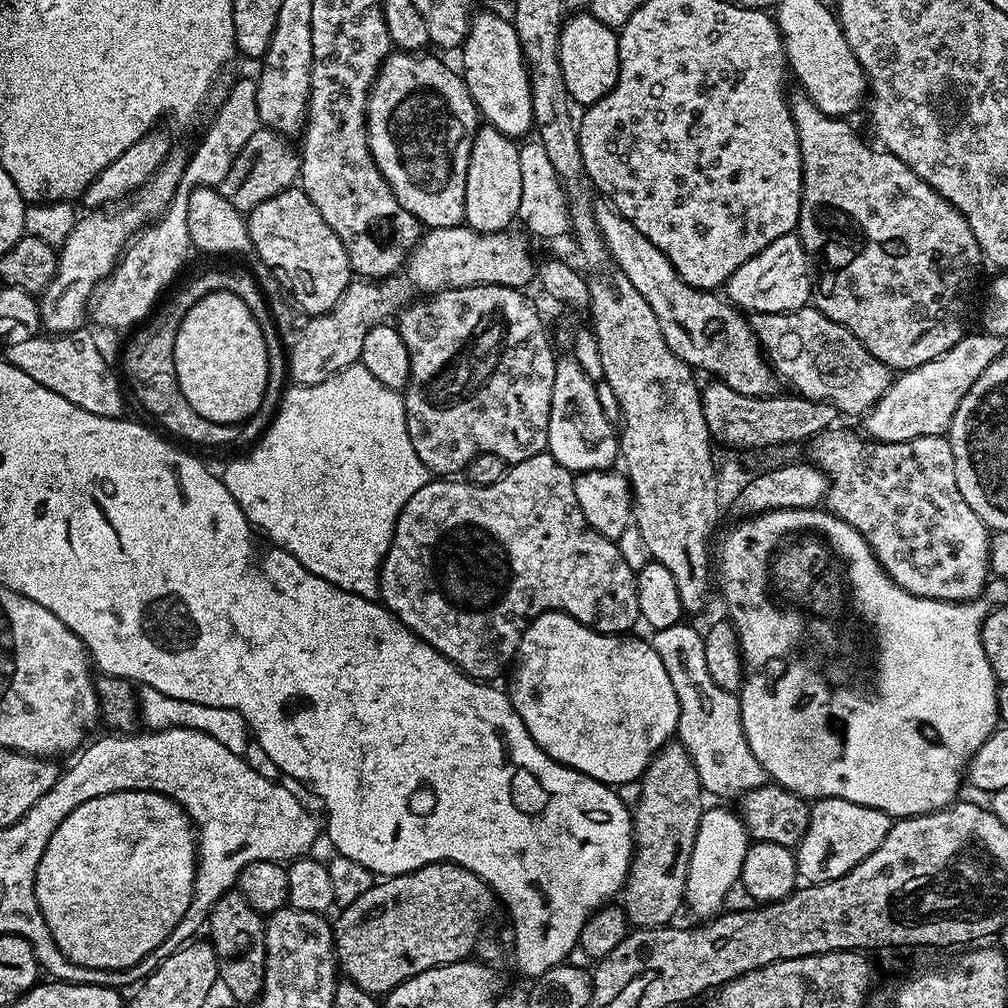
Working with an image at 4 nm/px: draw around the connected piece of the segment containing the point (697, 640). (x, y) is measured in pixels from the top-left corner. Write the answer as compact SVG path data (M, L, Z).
M681 622L655 629L651 635L652 648L658 658L662 658L662 666L666 666L666 674L670 674L670 682L674 682L678 694L680 721L676 731L679 743L690 754L705 793L739 798L750 790L761 788L766 782L766 773L744 737L740 697L710 678L702 632Z

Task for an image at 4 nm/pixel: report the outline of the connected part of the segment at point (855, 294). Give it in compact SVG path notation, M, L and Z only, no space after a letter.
M797 94L791 97L790 107L792 109L792 117L794 118L794 124L798 130L798 140L800 142L800 153L802 154L802 178L804 179L804 190L802 194L802 206L800 207L800 222L798 225L798 235L801 242L804 244L804 249L810 254L816 252L820 255L820 272L818 268L818 275L814 280L814 307L822 314L826 314L826 318L830 318L834 322L838 322L842 326L846 326L846 330L850 330L850 334L854 334L854 338L858 338L858 342L862 342L862 346L866 346L866 350L870 350L870 354L874 354L874 358L878 358L886 367L893 370L907 370L909 368L917 368L922 366L926 362L934 362L934 358L938 358L942 354L946 354L946 350L950 350L950 346L957 344L959 340L966 334L966 328L964 323L968 320L968 299L972 296L972 287L976 284L976 279L980 276L980 264L982 265L982 257L980 255L980 247L978 242L974 238L974 234L970 230L970 226L966 222L966 218L956 209L953 204L946 202L946 198L942 198L942 194L938 194L933 190L929 184L922 182L922 178L918 178L918 174L914 174L914 170L910 170L910 166L906 166L906 162L902 162L902 158L898 158L894 153L887 150L881 150L879 147L871 148L854 129L848 125L847 119L839 116L831 116L830 114L824 114L822 110L818 108L811 100L809 96L803 94Z

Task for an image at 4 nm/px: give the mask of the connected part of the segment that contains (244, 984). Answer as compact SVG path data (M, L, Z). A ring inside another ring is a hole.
M233 890L227 892L213 906L208 916L206 925L207 935L210 937L212 949L216 952L216 961L220 967L219 983L236 1000L248 1006L255 1005L260 997L264 971L266 970L266 938L264 926L266 920L261 913L250 906L250 902L244 900L244 895ZM212 935L212 936L211 936Z

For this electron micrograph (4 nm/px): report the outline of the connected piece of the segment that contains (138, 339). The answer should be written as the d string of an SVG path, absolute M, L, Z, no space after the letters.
M251 271L204 272L201 276L194 277L185 288L179 288L177 287L153 311L143 326L137 327L129 335L133 336L129 338L128 345L124 348L124 372L122 371L122 376L130 392L130 387L132 387L132 392L136 395L137 402L145 408L145 413L168 412L168 408L172 408L172 404L176 404L176 392L180 388L178 386L178 374L174 370L174 338L178 334L178 326L182 326L182 318L186 318L190 306L194 306L194 302L206 298L206 294L233 292L238 294L238 298L242 298L242 302L246 302L246 306L250 306L250 314L254 314L258 326L262 326L262 338L266 338L270 379L268 381L268 394L262 398L262 406L259 412L260 420L271 423L276 416L277 408L280 406L280 397L286 391L286 381L289 379L288 358L286 347L280 340L279 330L276 329L271 308L254 279L253 273Z

